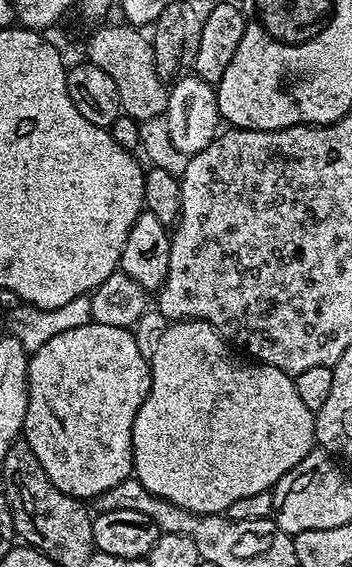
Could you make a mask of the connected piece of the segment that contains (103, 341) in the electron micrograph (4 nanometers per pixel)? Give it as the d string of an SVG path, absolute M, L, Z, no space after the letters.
M91 322L56 335L29 357L24 439L32 454L40 458L40 466L44 466L52 486L83 502L93 501L104 490L112 490L120 481L131 479L134 471L130 439L136 414L150 393L150 362L144 352L142 356L142 348L132 333L130 328Z

